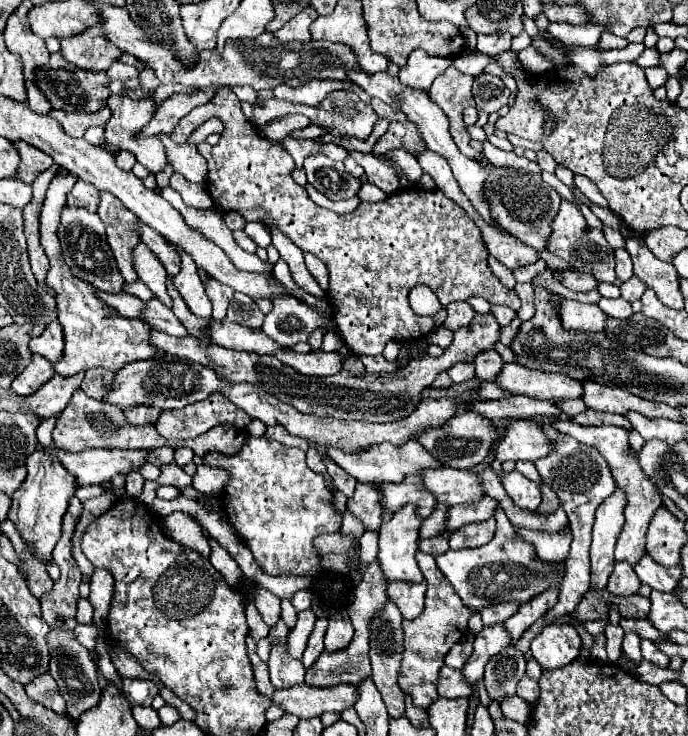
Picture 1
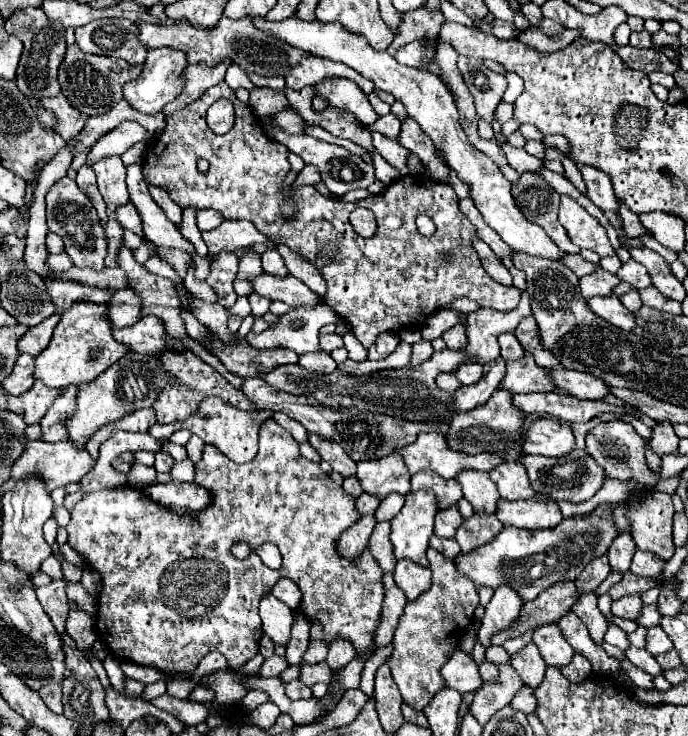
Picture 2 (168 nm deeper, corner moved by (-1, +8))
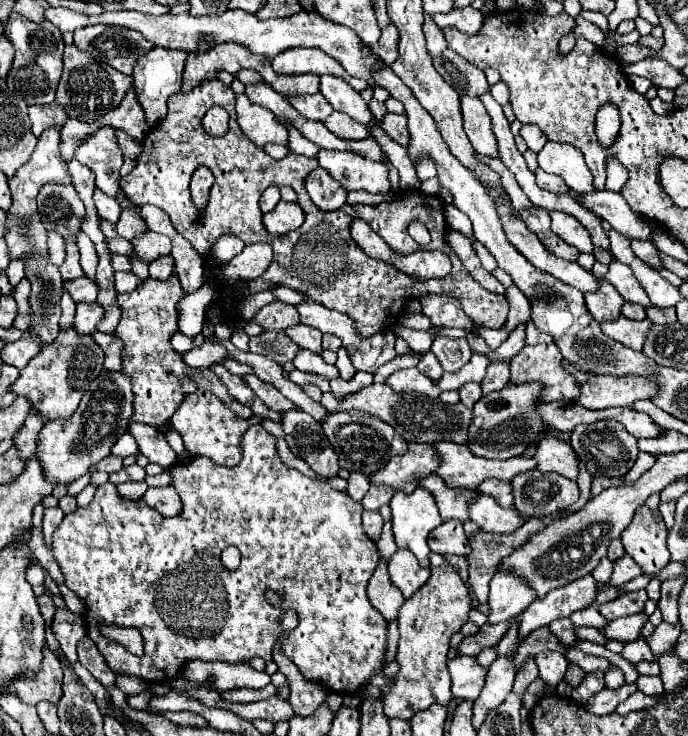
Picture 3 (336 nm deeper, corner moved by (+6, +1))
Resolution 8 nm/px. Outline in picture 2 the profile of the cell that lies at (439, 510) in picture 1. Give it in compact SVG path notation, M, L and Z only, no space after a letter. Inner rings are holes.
M455 504L451 508L437 510L437 516L435 516L435 536L453 538L455 530L459 528L461 522L463 522L463 518L461 518L461 514L459 514Z

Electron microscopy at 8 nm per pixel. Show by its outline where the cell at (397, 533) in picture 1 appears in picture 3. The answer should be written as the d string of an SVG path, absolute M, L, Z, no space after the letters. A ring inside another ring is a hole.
M418 487L410 495L396 491L390 499L390 509L396 545L408 547L416 555L420 565L428 567L428 535L442 523L432 493L422 487Z

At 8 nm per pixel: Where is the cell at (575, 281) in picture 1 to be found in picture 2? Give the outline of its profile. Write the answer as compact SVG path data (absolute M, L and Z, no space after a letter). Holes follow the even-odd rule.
M597 266L597 270L593 274L587 274L581 278L581 294L583 294L583 298L609 296L619 282L621 280L617 276L605 272L603 268Z

